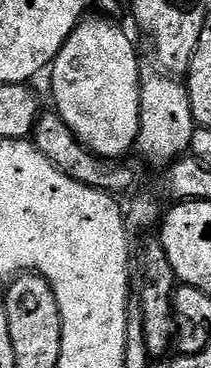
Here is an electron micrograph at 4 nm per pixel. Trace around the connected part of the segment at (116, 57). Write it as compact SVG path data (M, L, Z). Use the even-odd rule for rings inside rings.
M92 16L82 19L77 29L67 38L63 50L59 50L59 54L53 59L52 107L61 115L63 122L71 126L81 145L104 160L120 161L129 151L137 148L137 136L141 133L139 106L143 65L137 61L137 48L133 45L132 38L119 25L112 24L109 18Z

